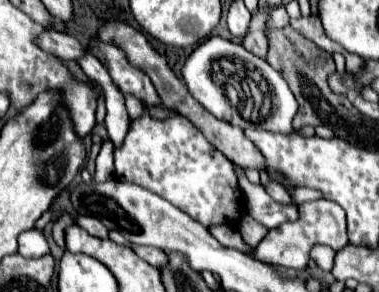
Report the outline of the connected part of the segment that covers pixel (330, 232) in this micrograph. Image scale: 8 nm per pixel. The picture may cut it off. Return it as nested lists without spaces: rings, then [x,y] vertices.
[[[315,200],[305,202],[299,206],[299,220],[297,222],[285,222],[279,228],[269,230],[269,234],[259,242],[255,248],[255,260],[267,262],[281,268],[295,268],[301,270],[309,262],[309,250],[315,244],[327,244],[331,248],[345,248],[349,244],[347,230],[345,230],[345,212],[339,208],[339,204],[331,200]]]

